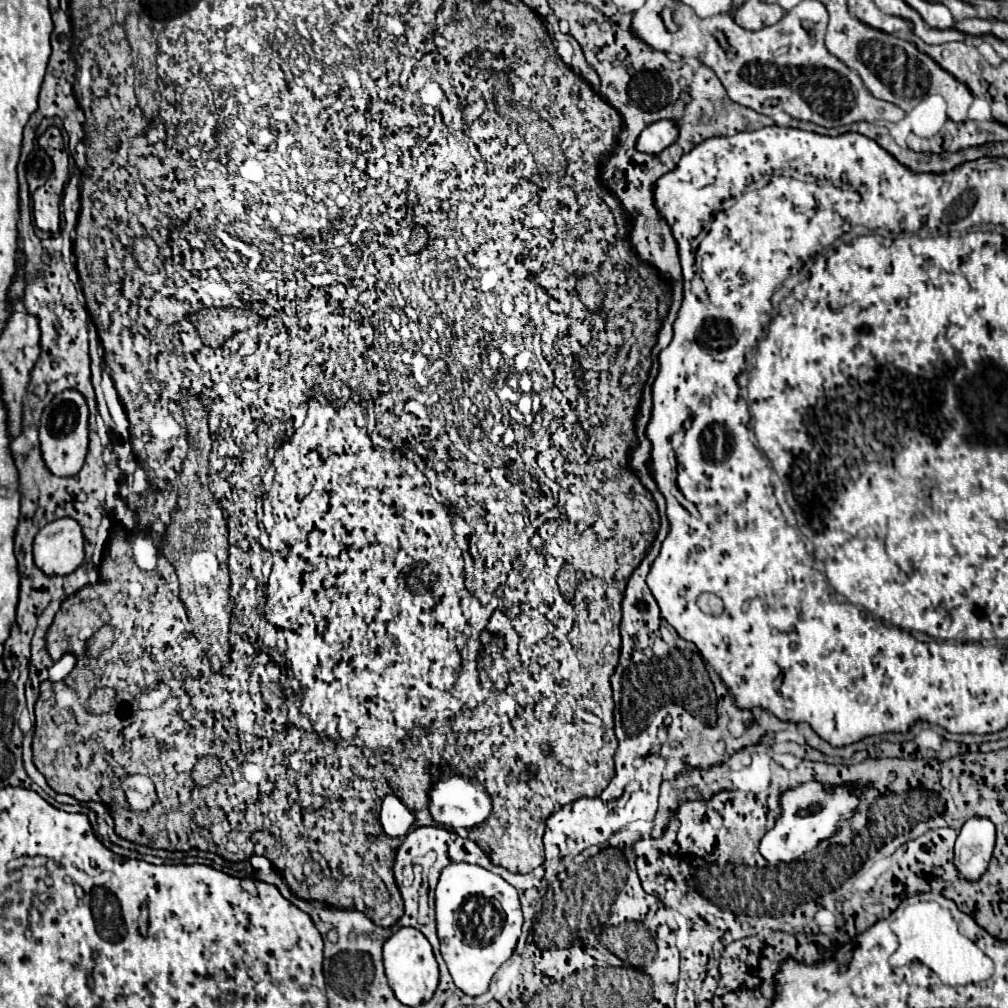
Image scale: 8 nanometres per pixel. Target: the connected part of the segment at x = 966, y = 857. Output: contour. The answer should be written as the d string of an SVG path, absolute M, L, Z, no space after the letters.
M972 817L968 819L956 839L954 847L954 863L962 877L978 879L992 857L992 849L996 843L996 827L988 817Z

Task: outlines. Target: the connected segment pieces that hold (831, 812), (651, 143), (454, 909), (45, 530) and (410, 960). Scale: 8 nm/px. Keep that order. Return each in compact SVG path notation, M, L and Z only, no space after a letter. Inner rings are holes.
M808 781L804 785L796 785L792 789L786 789L780 795L780 817L776 819L774 827L766 831L766 835L760 839L758 851L768 863L792 863L804 853L816 849L816 845L828 837L834 837L840 831L840 821L854 817L856 809L860 807L860 795L854 795L856 789L872 789L872 785L836 785L836 789L824 789L820 781ZM818 799L824 799L818 801ZM820 803L820 809L812 817L798 817L800 809L806 809L808 805Z
M656 121L652 125L648 125L638 141L636 141L636 149L642 151L642 153L660 153L662 149L666 149L668 145L672 145L678 137L678 127L674 121Z
M452 863L442 869L436 885L436 923L440 953L458 989L476 997L488 991L496 969L510 959L522 929L518 891L500 875L470 863Z
M70 517L44 525L34 539L34 563L48 577L76 571L84 561L84 535L78 521Z
M400 927L386 943L384 943L384 969L388 977L388 985L400 1003L416 1007L432 999L438 987L438 963L434 959L432 947L428 939L414 927Z

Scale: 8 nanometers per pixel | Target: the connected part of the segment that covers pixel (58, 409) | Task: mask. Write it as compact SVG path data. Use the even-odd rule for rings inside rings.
M76 389L62 391L44 409L40 419L40 447L46 467L56 477L70 477L82 469L88 451L88 405L82 393Z

